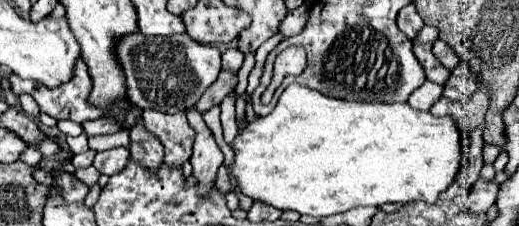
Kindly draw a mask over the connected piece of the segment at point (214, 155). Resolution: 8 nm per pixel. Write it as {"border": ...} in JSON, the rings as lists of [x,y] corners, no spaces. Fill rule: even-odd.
{"border":[[[195,109],[187,110],[189,125],[195,129],[195,145],[193,145],[193,155],[191,155],[191,165],[193,165],[193,175],[199,181],[199,195],[205,195],[213,183],[215,183],[215,173],[223,165],[223,153],[219,145],[215,143],[215,137],[207,123],[203,121],[201,113]]]}

